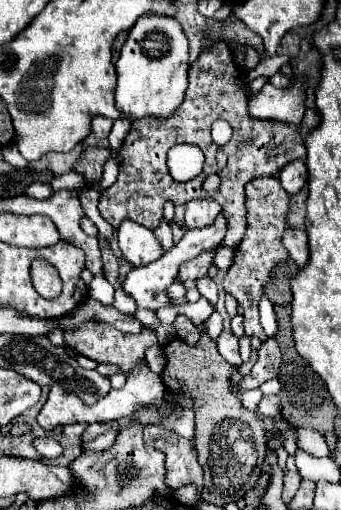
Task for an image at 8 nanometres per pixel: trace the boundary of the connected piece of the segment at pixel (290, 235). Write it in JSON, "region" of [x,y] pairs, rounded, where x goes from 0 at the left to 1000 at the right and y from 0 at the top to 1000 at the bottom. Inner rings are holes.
{"region":[[[848,445],[836,457],[830,457],[830,480],[836,488],[848,492],[848,504],[877,520],[889,524],[906,508],[906,484],[900,484],[900,457],[889,449],[871,449],[871,445]]]}

